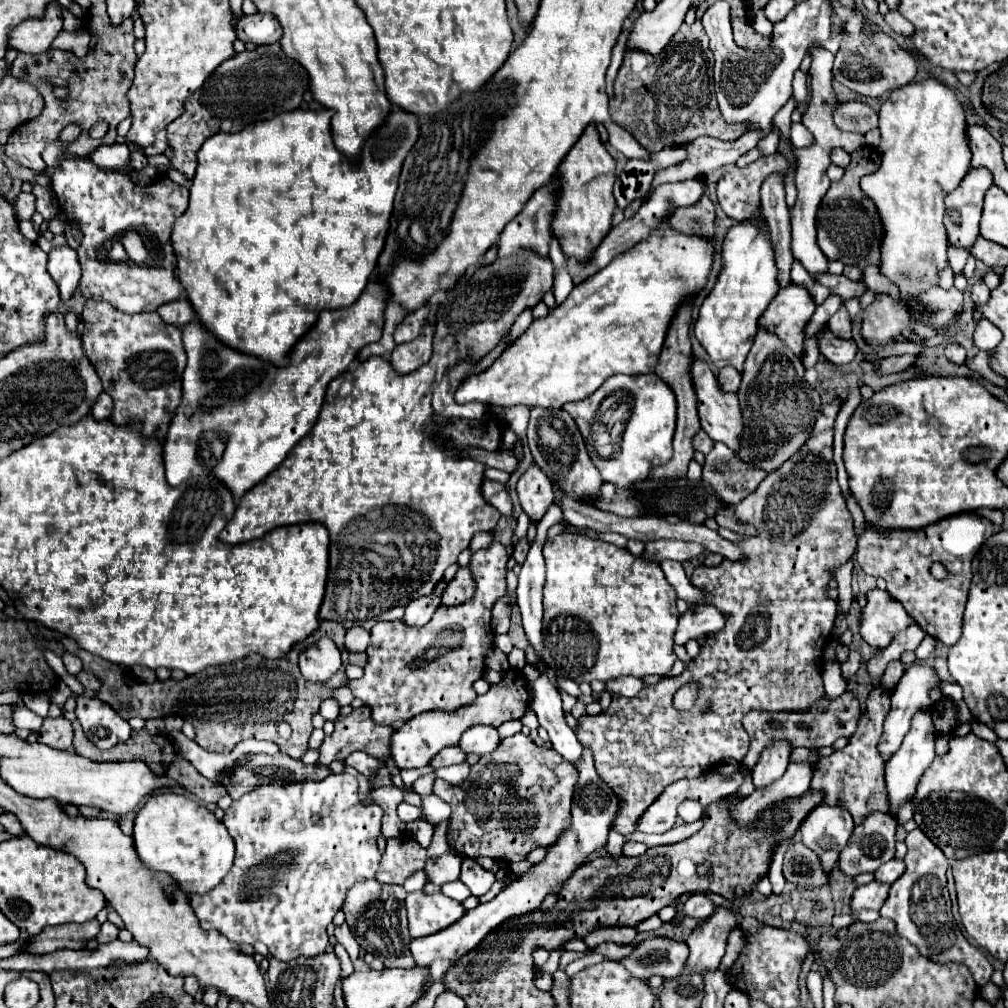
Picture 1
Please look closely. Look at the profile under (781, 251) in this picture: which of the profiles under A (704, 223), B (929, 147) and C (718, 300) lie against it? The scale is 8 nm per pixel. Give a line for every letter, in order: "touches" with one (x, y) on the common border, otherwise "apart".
A: apart
B: apart
C: touches (773, 255)

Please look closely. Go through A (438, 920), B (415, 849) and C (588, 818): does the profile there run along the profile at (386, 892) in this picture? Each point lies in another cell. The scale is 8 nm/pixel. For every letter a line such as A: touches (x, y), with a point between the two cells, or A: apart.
A: touches (406, 916)
B: touches (386, 884)
C: touches (411, 952)

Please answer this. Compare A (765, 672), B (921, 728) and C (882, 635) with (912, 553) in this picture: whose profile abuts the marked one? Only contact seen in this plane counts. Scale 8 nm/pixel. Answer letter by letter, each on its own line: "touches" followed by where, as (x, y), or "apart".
A: touches (856, 547)
B: apart
C: touches (901, 605)

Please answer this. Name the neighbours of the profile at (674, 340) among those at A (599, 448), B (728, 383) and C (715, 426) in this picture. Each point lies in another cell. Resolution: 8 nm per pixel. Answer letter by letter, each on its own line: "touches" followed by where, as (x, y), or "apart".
A: touches (676, 415)
B: apart
C: touches (695, 393)

